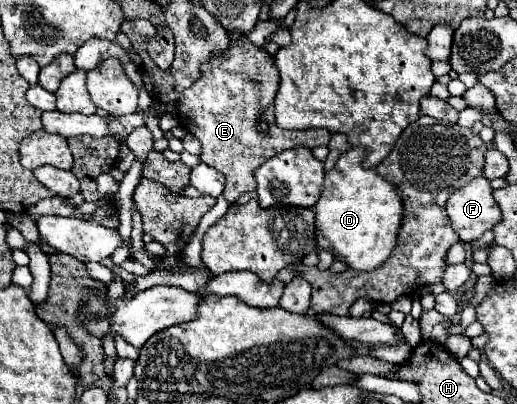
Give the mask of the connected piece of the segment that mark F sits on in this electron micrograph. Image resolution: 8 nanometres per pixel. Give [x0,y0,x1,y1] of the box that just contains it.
[447,176,501,242]

